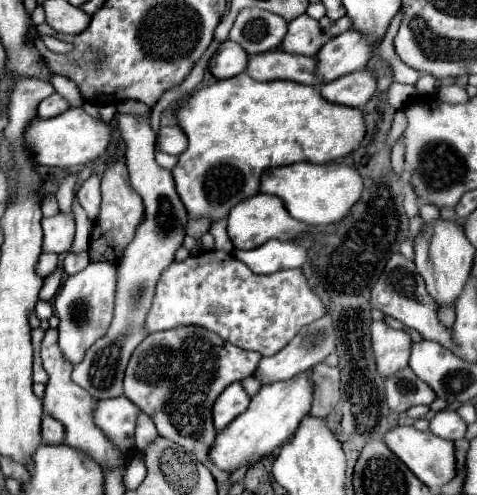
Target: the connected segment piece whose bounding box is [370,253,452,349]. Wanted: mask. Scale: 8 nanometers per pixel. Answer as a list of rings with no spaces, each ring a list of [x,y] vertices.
[[[394,253],[388,259],[382,275],[378,277],[376,285],[372,287],[370,305],[374,309],[380,309],[384,315],[390,315],[390,317],[402,321],[404,327],[412,327],[412,329],[420,331],[424,339],[440,341],[444,347],[452,349],[452,333],[450,333],[450,329],[440,325],[440,321],[436,317],[438,315],[436,303],[432,301],[432,297],[428,297],[428,293],[424,289],[424,279],[420,277],[420,273],[416,273],[414,261],[404,257],[402,253]]]

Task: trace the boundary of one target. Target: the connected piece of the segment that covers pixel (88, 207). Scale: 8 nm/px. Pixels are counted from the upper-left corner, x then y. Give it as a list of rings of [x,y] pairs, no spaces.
[[[90,175],[82,187],[76,193],[78,203],[84,207],[84,211],[88,213],[88,219],[94,221],[98,217],[98,209],[100,209],[100,177],[98,175]]]

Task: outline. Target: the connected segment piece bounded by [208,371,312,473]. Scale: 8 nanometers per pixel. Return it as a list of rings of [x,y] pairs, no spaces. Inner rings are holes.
[[[308,371],[292,377],[290,381],[278,381],[262,387],[258,395],[252,397],[250,407],[216,435],[208,451],[210,461],[226,473],[234,473],[240,467],[252,467],[276,447],[280,447],[296,431],[302,417],[310,411],[310,405],[312,381],[308,381]]]

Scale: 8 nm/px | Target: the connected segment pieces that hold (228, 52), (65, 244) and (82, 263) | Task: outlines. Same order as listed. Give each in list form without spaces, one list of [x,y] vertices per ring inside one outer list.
[[[224,41],[218,47],[218,53],[210,59],[210,73],[216,79],[228,79],[242,73],[246,69],[246,61],[248,55],[240,45],[236,45],[234,41]]]
[[[58,213],[54,217],[42,219],[44,229],[44,247],[46,253],[70,251],[74,241],[74,213]]]
[[[66,253],[66,255],[64,255],[64,259],[62,259],[62,265],[64,265],[66,275],[74,275],[74,273],[82,271],[82,269],[84,269],[88,263],[90,263],[88,253],[80,253],[80,255]]]

